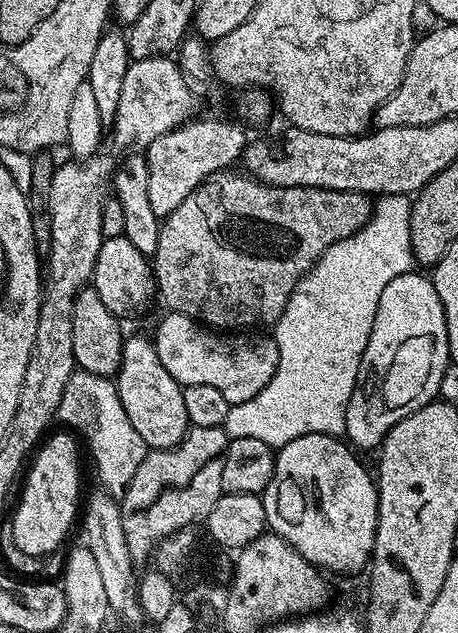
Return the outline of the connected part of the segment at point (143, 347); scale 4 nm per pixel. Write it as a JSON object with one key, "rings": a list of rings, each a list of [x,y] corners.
{"rings":[[[128,336],[121,351],[121,367],[114,378],[115,389],[121,399],[121,407],[125,407],[125,415],[129,415],[129,423],[133,423],[137,435],[145,439],[148,450],[168,449],[183,442],[189,428],[185,415],[185,399],[183,386],[165,371],[161,359],[157,359],[154,340],[147,337]]]}

